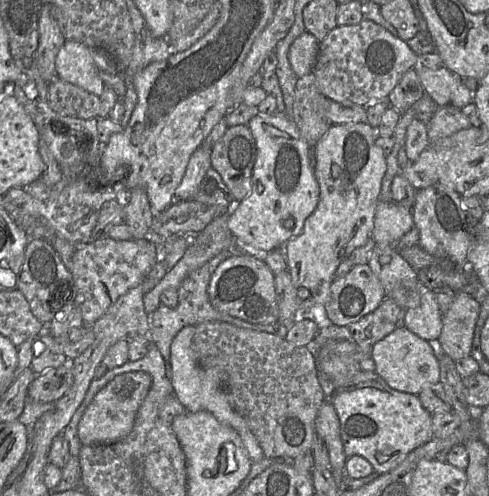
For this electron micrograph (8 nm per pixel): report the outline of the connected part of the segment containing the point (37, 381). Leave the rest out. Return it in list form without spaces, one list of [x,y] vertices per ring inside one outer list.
[[[73,360],[37,375],[28,387],[28,400],[39,403],[55,402],[63,397],[73,384]]]

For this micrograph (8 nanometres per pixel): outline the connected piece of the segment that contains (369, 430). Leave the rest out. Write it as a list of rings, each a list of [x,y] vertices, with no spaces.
[[[360,370],[347,386],[336,390],[330,400],[339,417],[345,454],[366,458],[379,475],[396,468],[410,452],[434,438],[432,415],[423,407],[419,395],[391,388],[377,372]]]

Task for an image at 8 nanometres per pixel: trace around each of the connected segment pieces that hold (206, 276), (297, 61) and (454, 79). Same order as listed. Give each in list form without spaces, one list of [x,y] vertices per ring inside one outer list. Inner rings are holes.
[[[225,250],[197,270],[191,272],[177,288],[178,292],[178,304],[176,307],[167,307],[164,304],[160,304],[157,310],[149,315],[150,335],[147,336],[149,341],[153,341],[161,353],[164,363],[166,375],[169,379],[172,377],[171,366],[171,344],[176,335],[186,326],[196,326],[203,322],[209,321],[222,321],[235,325],[239,328],[247,328],[259,332],[267,332],[277,335],[281,338],[285,338],[288,333],[288,328],[277,321],[272,324],[253,324],[247,321],[232,317],[226,313],[216,310],[210,302],[208,296],[208,286],[211,276],[220,263],[233,256],[232,253]]]
[[[304,31],[290,45],[288,59],[297,78],[313,72],[318,57],[319,41]]]
[[[418,61],[414,68],[420,82],[438,107],[455,106],[462,108],[471,103],[471,91],[462,81],[462,77],[444,65],[431,69]]]

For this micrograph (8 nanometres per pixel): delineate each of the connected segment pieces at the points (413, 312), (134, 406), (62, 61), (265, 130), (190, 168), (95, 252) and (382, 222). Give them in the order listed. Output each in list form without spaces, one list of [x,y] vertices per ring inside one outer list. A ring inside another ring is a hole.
[[[432,290],[425,291],[420,305],[404,313],[404,325],[411,332],[429,342],[439,339],[443,323],[437,294]]]
[[[144,371],[125,373],[109,382],[94,397],[79,423],[78,434],[81,444],[110,444],[124,439],[134,426],[137,411],[151,384],[151,375]]]
[[[66,40],[55,60],[56,77],[98,97],[105,84],[98,73],[92,50],[86,45]]]
[[[277,110],[273,115],[258,114],[247,124],[256,142],[256,160],[252,171],[250,194],[231,209],[227,225],[239,244],[249,246],[257,252],[281,249],[285,259],[284,246],[288,240],[298,236],[306,219],[314,212],[319,201],[319,185],[309,159],[309,145],[301,137],[292,119]]]
[[[200,145],[191,155],[180,185],[175,190],[175,201],[192,200],[211,166],[212,147]]]
[[[101,237],[84,244],[76,244],[70,273],[76,287],[76,306],[79,307],[83,324],[92,325],[127,291],[142,284],[152,267],[161,259],[159,247],[149,238],[140,240],[115,240]]]
[[[379,201],[376,207],[372,238],[378,246],[398,244],[398,241],[414,226],[412,209],[393,201]]]

